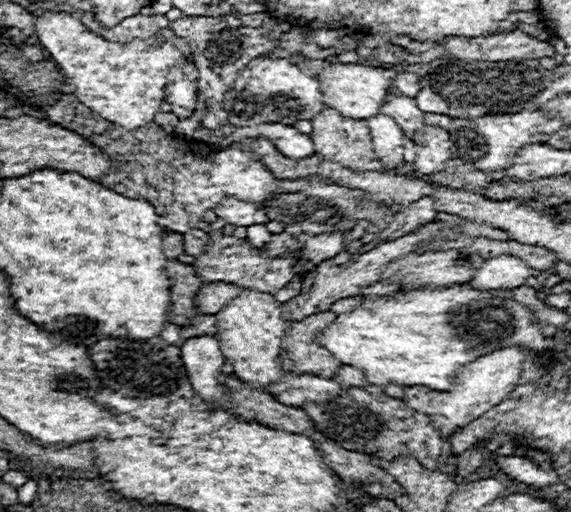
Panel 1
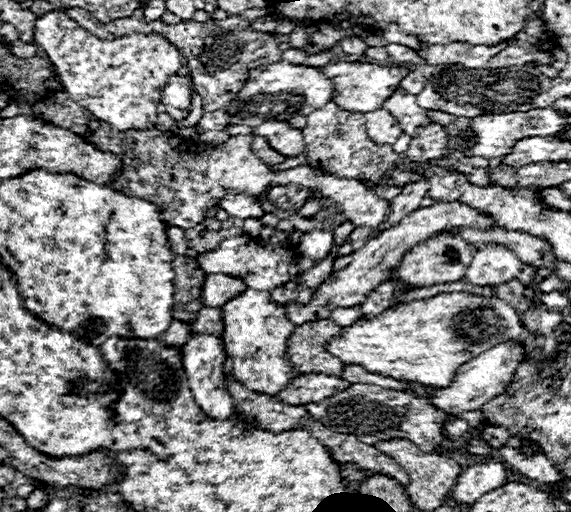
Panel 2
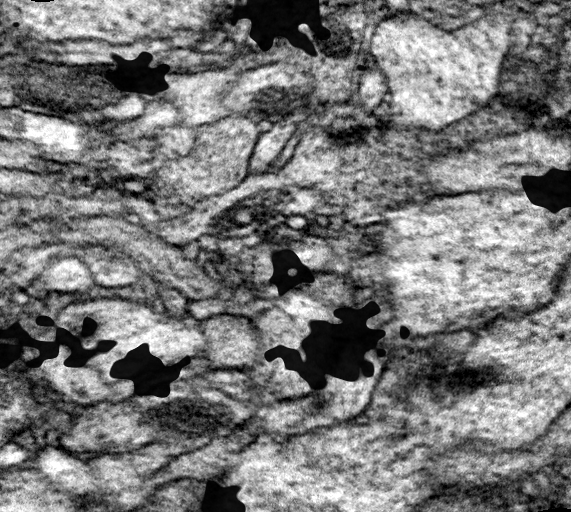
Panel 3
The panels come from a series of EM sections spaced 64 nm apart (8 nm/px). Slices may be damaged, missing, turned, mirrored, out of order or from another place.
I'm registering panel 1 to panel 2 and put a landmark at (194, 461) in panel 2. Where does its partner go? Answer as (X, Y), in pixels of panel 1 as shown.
(193, 445)

